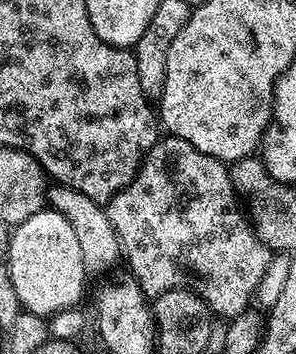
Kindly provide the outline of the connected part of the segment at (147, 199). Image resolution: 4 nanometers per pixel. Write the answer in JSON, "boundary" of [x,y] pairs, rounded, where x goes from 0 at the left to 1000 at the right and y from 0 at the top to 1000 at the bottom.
{"boundary":[[[581,384],[547,387],[497,427],[490,444],[480,446],[476,472],[463,477],[463,494],[446,503],[405,542],[385,548],[382,556],[368,562],[355,582],[355,596],[409,681],[419,749],[436,749],[432,771],[463,788],[490,833],[527,836],[568,819],[605,819],[615,814],[655,819],[662,831],[679,833],[679,845],[706,862],[723,890],[743,893],[760,904],[845,873],[848,853],[841,853],[841,839],[865,825],[868,805],[892,791],[895,771],[909,763],[916,709],[855,664],[845,624],[807,579],[804,548],[787,537],[784,514],[774,506],[774,469],[764,466],[764,460],[740,455],[736,446],[716,446],[686,429],[672,429],[672,418],[632,407],[632,395],[605,395]]]}

